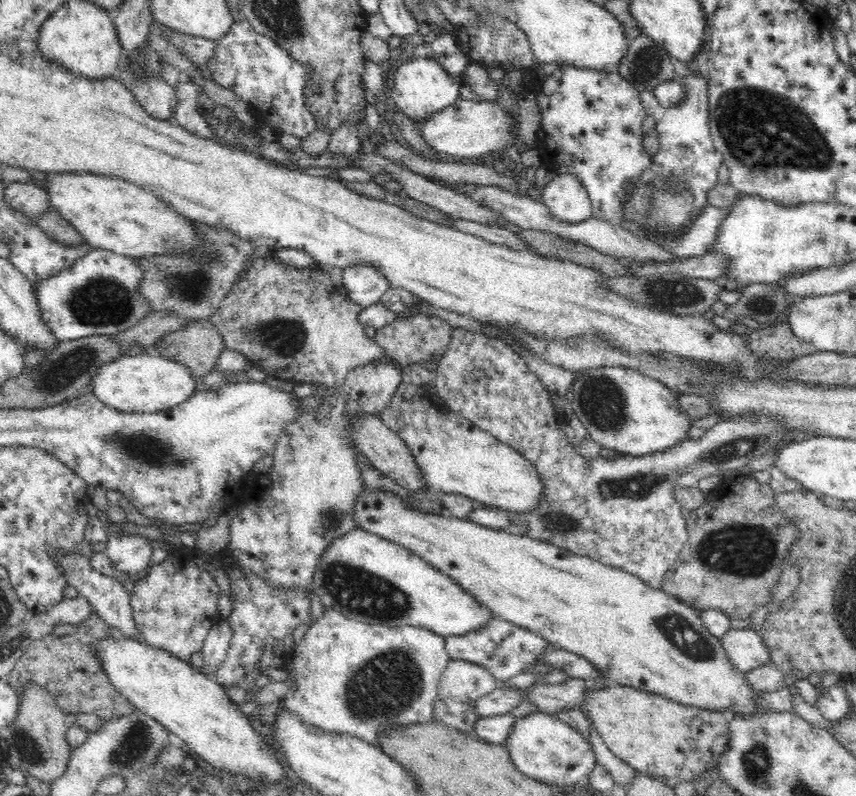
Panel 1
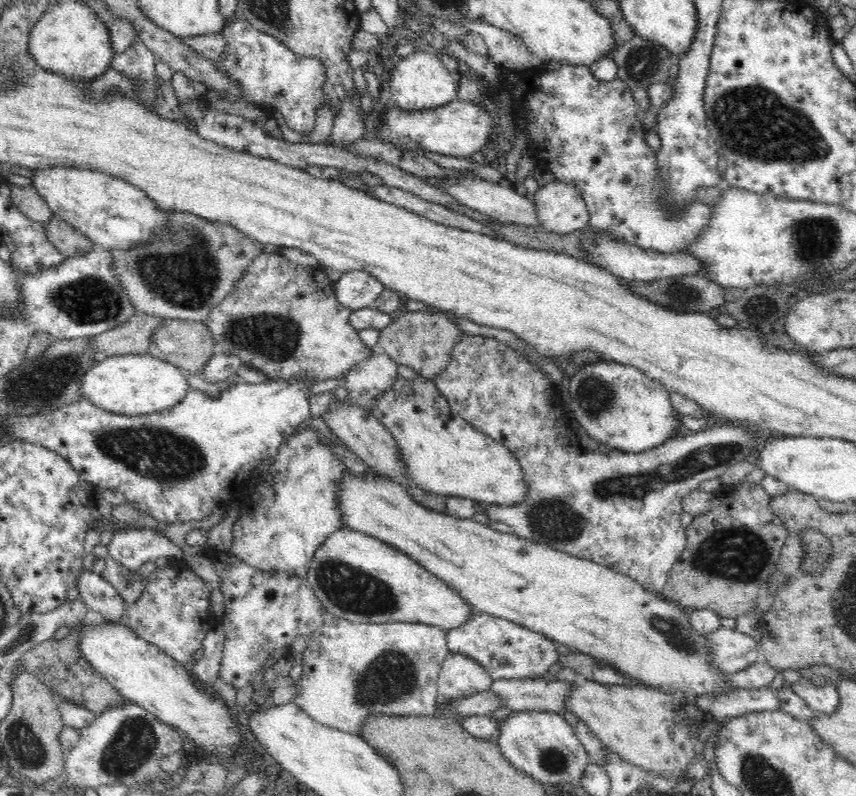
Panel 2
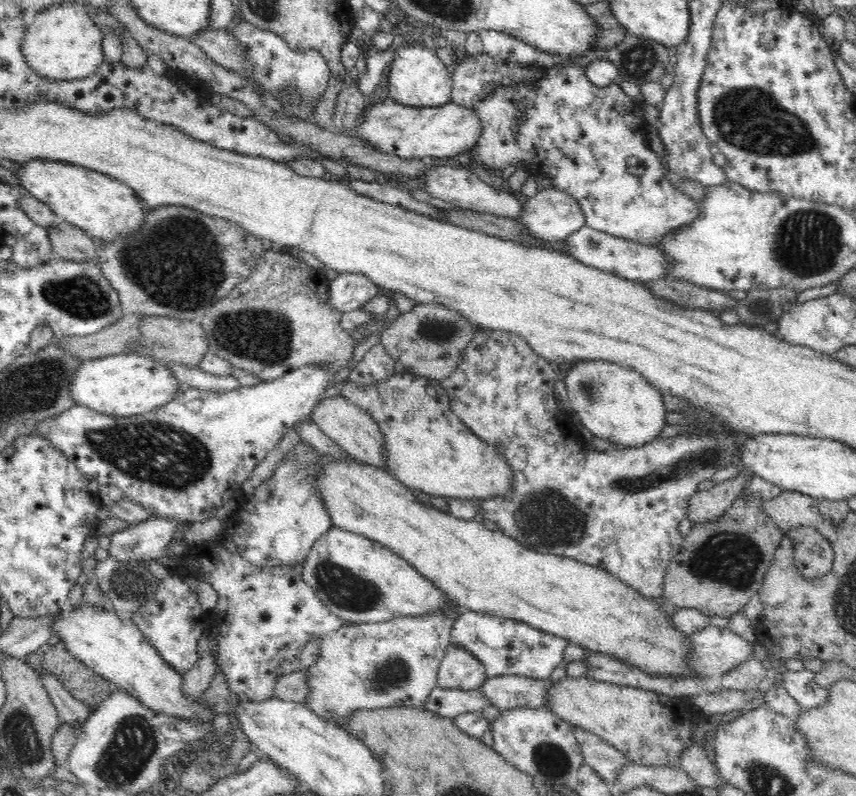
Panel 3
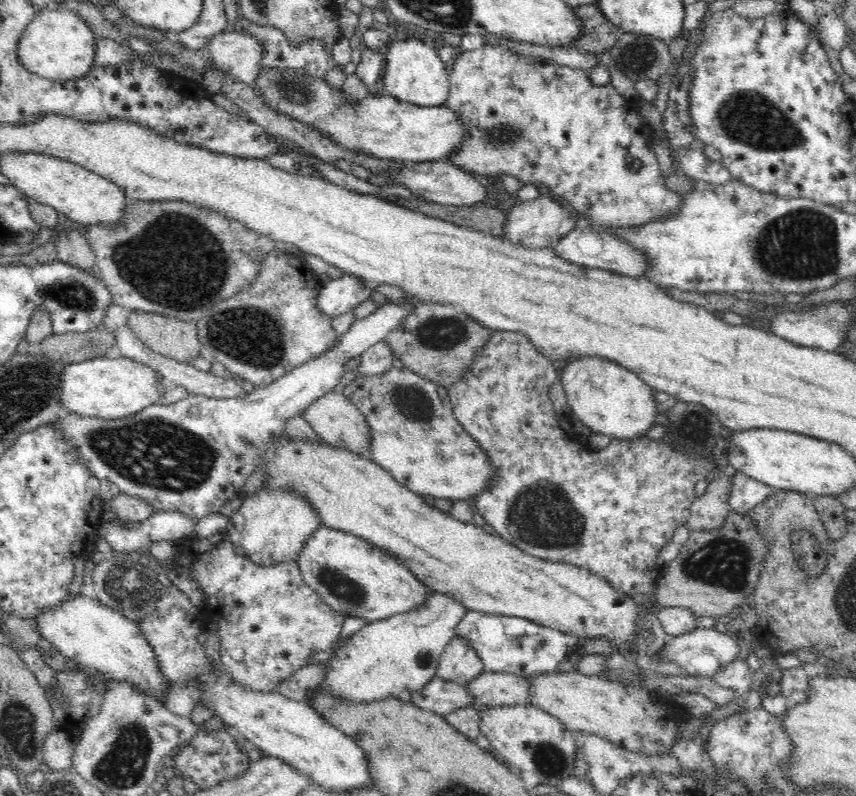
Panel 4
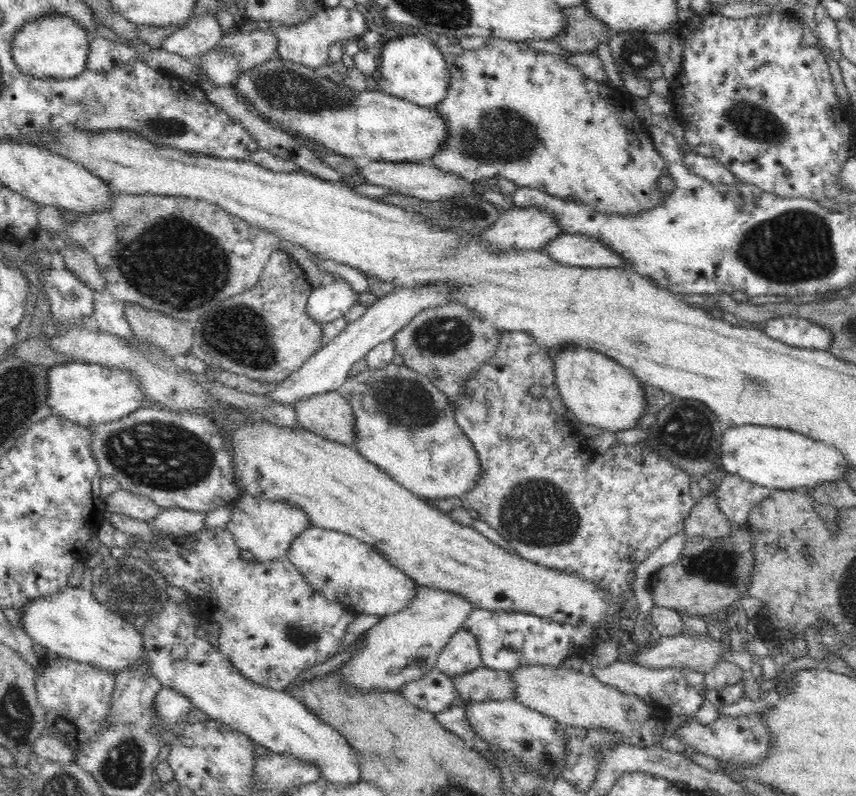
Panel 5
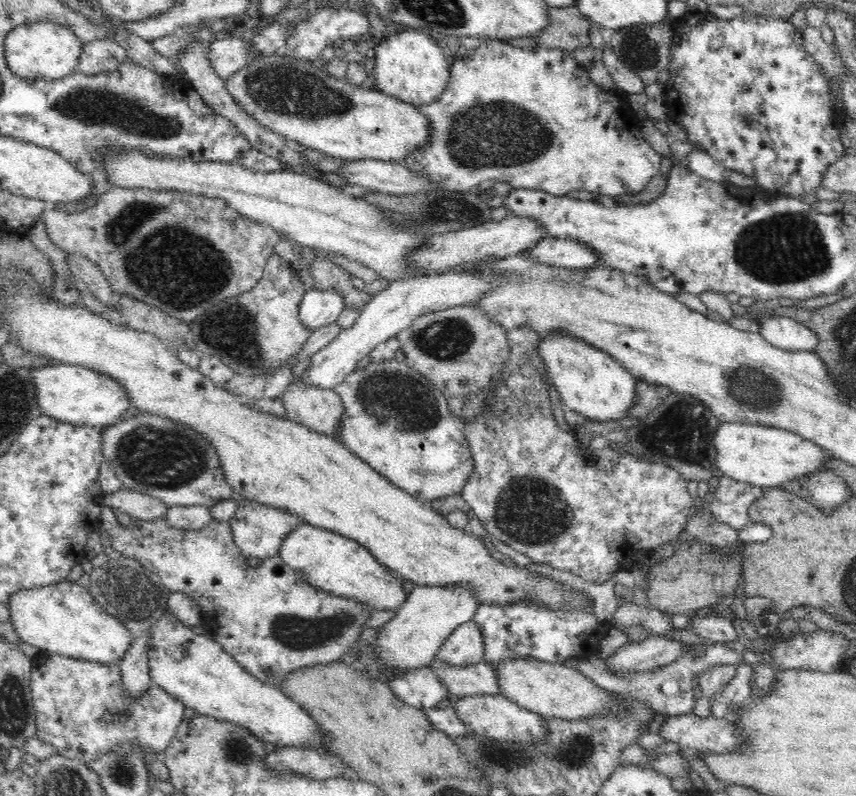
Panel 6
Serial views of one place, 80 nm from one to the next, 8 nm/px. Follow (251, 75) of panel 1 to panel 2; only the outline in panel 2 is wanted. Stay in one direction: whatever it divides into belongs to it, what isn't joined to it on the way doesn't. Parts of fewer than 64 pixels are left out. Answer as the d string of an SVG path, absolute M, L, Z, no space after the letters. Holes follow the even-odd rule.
M244 18L229 22L223 30L226 50L218 67L242 87L242 98L252 101L271 116L273 108L284 116L289 128L310 134L315 129L316 111L324 99L322 86L326 82L326 69L322 61L310 56L298 56L274 36L257 30Z

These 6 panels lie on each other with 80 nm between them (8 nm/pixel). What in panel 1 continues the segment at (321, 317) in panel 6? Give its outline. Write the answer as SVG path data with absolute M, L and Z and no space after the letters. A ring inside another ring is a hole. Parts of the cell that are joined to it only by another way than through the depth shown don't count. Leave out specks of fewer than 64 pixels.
M354 264L344 268L342 282L347 290L347 299L362 307L378 303L390 288L385 276L366 264Z

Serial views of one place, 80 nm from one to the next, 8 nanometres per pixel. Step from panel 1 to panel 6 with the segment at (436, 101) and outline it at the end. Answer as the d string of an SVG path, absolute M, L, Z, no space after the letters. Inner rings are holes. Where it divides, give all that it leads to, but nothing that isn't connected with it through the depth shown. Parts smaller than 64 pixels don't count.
M413 29L377 36L372 45L375 63L371 82L376 90L416 107L439 99L450 78L451 59L444 56L438 40L432 39L424 30Z

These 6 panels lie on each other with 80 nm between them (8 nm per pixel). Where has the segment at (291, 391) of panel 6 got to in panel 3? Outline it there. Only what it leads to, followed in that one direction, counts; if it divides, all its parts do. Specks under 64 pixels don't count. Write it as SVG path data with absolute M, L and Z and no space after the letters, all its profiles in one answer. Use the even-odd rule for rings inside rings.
M341 395L332 396L332 398L326 398L318 403L309 419L312 423L317 424L320 431L324 432L330 440L338 444L338 447L342 447L352 459L385 468L384 435L374 419L356 404L350 403Z

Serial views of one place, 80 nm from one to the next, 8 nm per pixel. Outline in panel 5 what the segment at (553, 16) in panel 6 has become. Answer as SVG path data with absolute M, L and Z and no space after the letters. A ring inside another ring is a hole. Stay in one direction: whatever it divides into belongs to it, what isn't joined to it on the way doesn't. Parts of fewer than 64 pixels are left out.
M585 4L563 8L561 11L566 19L566 28L553 41L564 50L570 53L594 53L600 44L608 43L612 38L606 36L610 27L590 14Z

